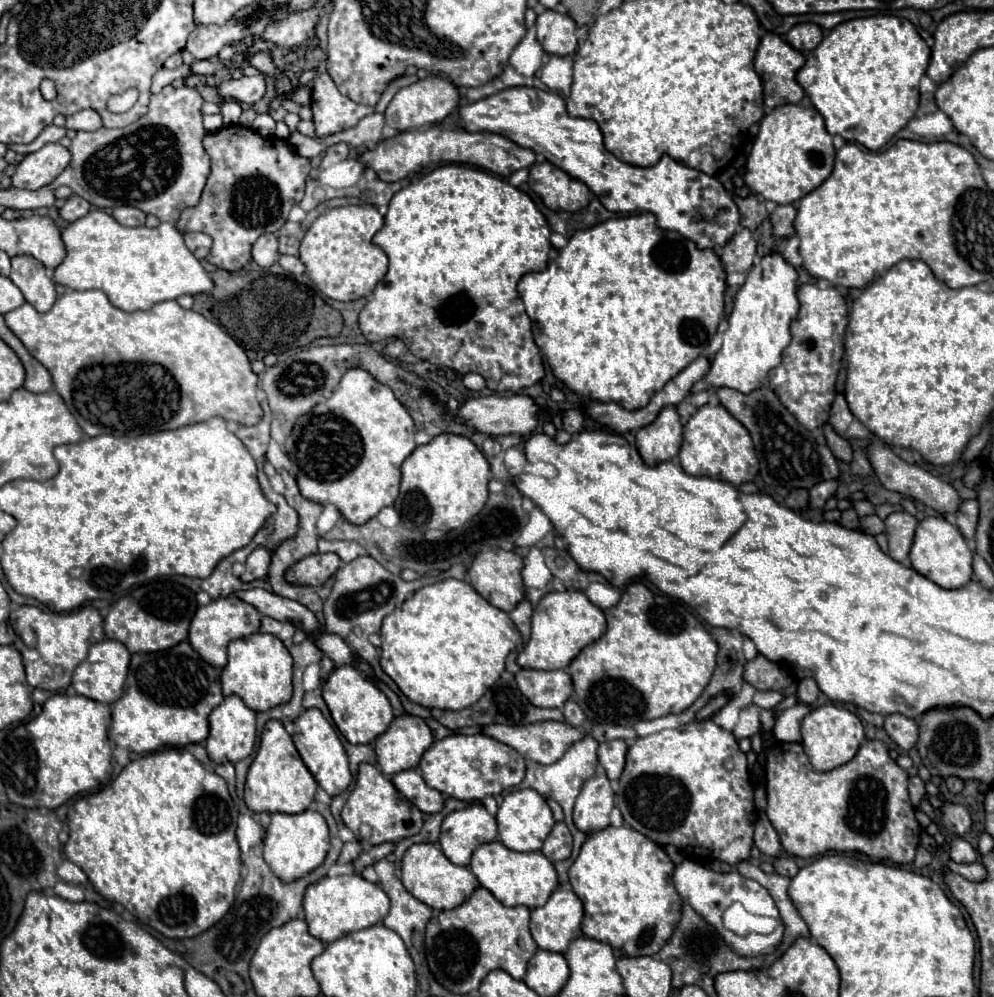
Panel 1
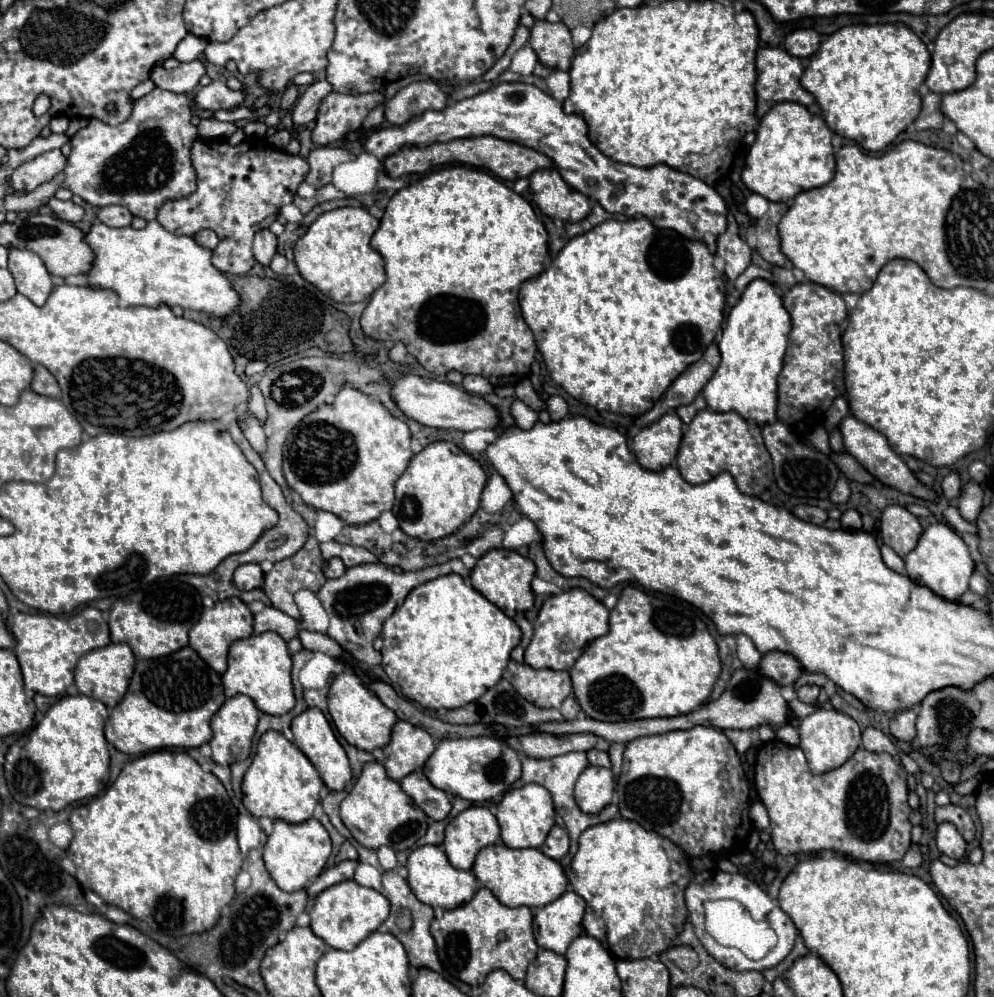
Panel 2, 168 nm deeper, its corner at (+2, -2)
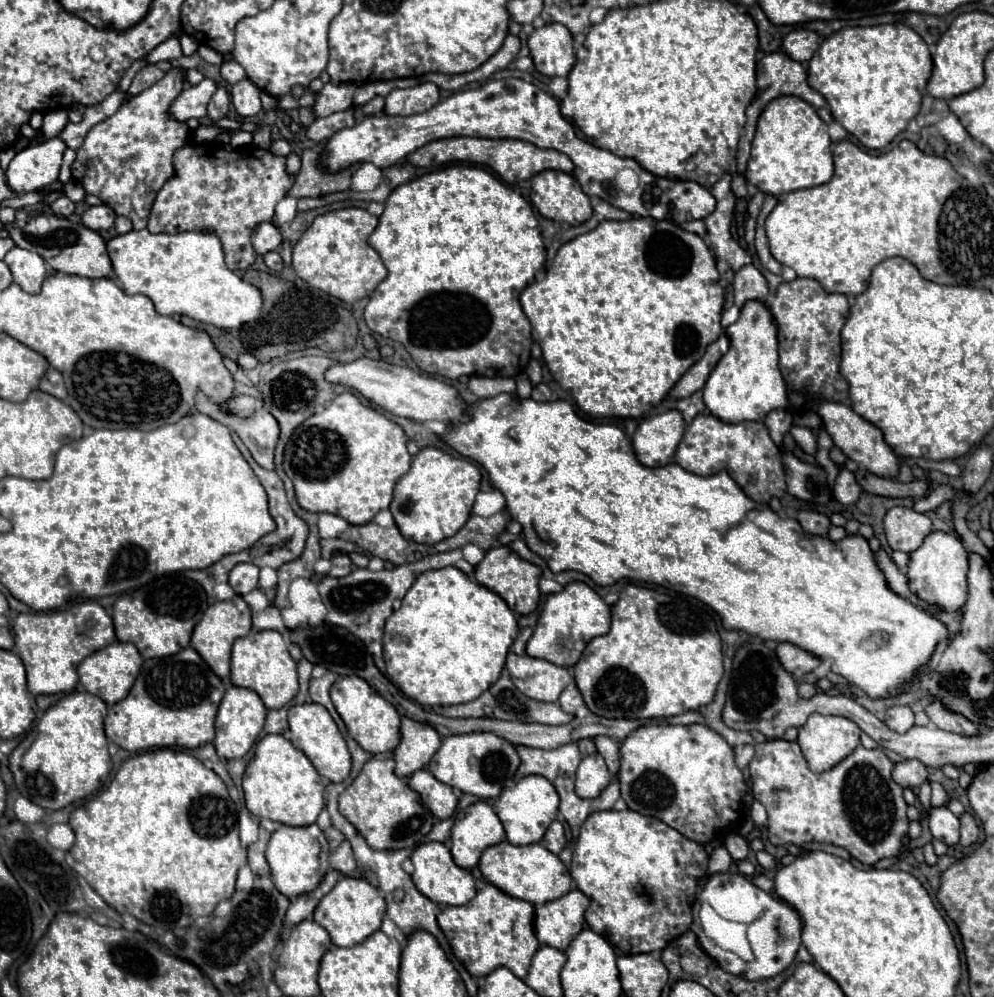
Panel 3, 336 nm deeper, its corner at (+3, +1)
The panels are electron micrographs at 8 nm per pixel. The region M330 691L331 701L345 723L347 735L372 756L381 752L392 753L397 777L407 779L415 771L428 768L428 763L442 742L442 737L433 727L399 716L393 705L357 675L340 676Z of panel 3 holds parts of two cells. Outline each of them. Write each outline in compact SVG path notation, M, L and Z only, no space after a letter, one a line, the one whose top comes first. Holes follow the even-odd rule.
M357 675L340 676L330 689L330 698L337 713L343 719L347 735L354 739L367 753L372 756L387 752L392 753L400 741L399 716L393 705L388 703L365 679Z
M402 717L400 741L392 751L392 759L395 760L394 773L397 777L407 779L415 771L428 768L428 763L441 742L442 737L433 727Z

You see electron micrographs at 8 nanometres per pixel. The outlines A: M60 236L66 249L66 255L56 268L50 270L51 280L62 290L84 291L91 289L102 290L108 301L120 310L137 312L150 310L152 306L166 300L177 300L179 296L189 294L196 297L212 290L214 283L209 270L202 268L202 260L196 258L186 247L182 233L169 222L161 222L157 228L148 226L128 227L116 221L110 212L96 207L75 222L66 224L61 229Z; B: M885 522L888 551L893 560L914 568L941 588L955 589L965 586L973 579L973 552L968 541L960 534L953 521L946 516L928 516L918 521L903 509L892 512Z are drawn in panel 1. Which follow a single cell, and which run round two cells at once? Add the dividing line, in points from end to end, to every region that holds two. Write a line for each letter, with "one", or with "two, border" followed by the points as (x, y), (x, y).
A: one
B: two, border (918, 521), (909, 549), (908, 561)

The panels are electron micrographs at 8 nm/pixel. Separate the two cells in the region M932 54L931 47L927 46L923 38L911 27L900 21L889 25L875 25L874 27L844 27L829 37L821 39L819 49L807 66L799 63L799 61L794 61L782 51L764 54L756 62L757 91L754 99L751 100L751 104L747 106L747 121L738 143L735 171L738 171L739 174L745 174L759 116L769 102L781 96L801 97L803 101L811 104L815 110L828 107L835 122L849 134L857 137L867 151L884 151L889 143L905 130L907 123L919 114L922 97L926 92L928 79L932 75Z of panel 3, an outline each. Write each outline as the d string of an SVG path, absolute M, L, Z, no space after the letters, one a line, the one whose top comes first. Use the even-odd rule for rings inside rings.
M903 22L872 26L847 26L821 39L819 49L807 64L807 81L827 100L833 119L857 137L867 151L879 152L896 138L919 114L922 97L933 70L933 51L920 35Z
M777 51L764 54L760 60L757 60L756 67L757 91L754 99L751 100L751 104L747 106L747 121L746 125L744 125L744 132L742 132L742 136L740 136L738 151L736 153L736 164L734 169L738 171L739 174L745 174L746 163L748 163L748 159L750 159L751 143L756 131L757 121L769 102L781 96L795 96L801 97L803 101L807 101L815 110L828 106L827 100L824 99L823 95L813 90L808 84L807 66L799 63L799 61L794 61L794 59L786 55L785 52Z

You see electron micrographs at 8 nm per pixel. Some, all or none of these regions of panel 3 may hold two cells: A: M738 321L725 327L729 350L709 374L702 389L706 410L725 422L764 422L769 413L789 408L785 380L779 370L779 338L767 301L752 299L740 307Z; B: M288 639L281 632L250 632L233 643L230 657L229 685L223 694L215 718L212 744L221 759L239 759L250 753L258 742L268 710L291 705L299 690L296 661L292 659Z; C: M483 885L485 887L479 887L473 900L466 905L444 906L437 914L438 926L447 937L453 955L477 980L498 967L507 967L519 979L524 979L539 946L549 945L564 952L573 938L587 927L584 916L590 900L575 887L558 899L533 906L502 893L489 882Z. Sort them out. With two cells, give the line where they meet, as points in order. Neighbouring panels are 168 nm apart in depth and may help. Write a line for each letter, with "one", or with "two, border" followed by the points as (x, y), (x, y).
A: one
B: two, border (229, 685), (234, 684), (250, 688), (260, 698), (267, 710)
C: two, border (534, 906), (533, 931), (534, 937), (540, 945)

